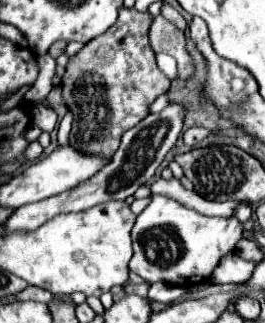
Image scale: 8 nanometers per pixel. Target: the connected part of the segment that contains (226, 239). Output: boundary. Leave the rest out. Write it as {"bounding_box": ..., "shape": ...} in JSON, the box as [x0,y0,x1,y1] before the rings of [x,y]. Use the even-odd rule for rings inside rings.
{"bounding_box":[130,195,242,287],"shape":[[[150,195],[148,207],[138,215],[132,229],[134,255],[130,259],[130,271],[140,275],[150,285],[170,283],[190,287],[206,283],[220,259],[236,249],[242,239],[242,231],[242,223],[236,217],[206,217],[170,197]]]}

